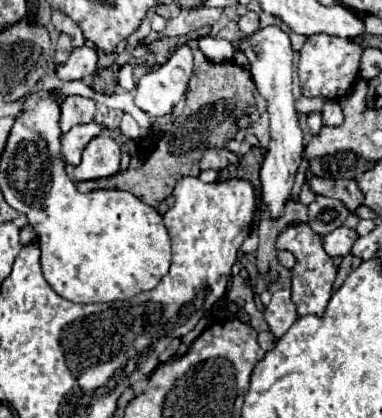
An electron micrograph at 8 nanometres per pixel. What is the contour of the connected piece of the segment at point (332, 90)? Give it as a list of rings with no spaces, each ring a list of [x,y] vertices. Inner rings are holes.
[[[311,35],[301,47],[299,59],[299,83],[305,97],[323,97],[327,101],[339,101],[349,95],[355,81],[359,79],[363,47],[349,39],[331,35]]]

